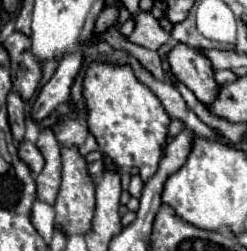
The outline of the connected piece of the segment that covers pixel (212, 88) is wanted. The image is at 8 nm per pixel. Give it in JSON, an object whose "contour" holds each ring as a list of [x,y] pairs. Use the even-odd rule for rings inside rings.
{"contour":[[[177,43],[167,57],[177,79],[183,81],[205,107],[209,107],[221,89],[213,77],[211,61],[197,49],[183,43]]]}

